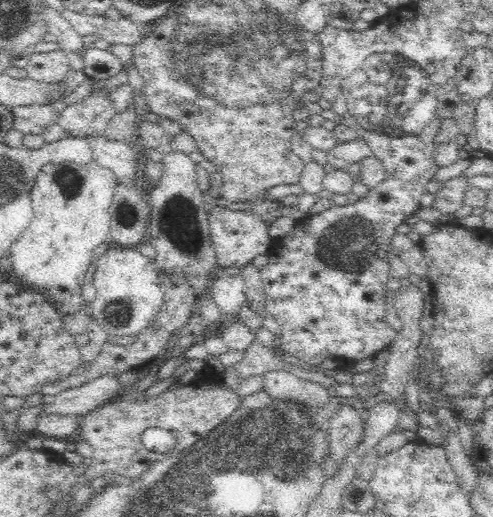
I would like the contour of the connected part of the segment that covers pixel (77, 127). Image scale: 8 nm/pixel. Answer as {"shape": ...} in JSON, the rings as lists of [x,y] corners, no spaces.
{"shape":[[[95,91],[82,101],[68,105],[58,118],[58,123],[71,138],[104,134],[108,122],[117,114],[111,99]]]}

